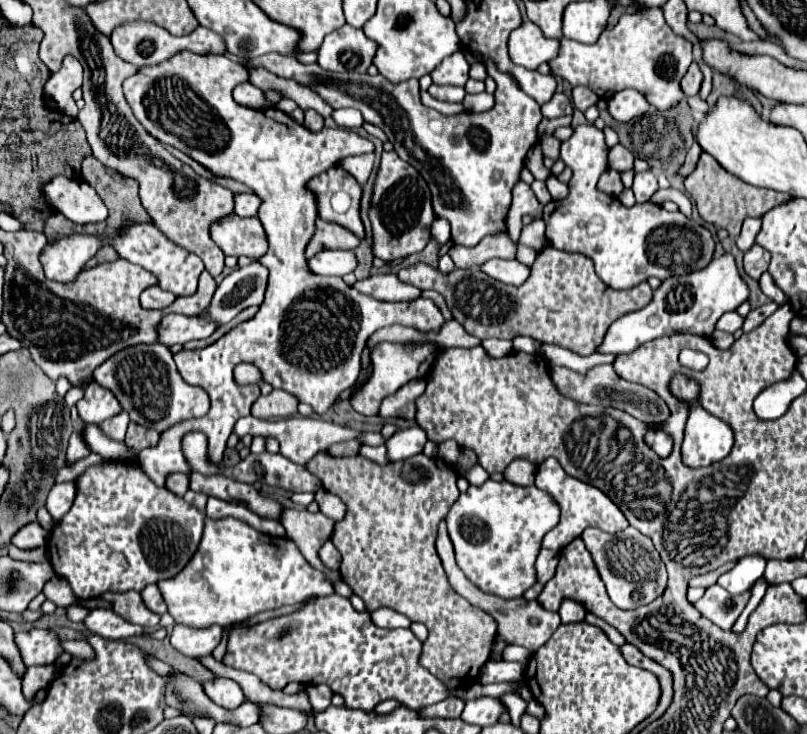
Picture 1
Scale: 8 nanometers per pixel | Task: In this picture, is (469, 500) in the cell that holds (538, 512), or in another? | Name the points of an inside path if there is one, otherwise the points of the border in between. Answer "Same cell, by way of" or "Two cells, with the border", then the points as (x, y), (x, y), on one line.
Same cell, by way of (503, 509)

